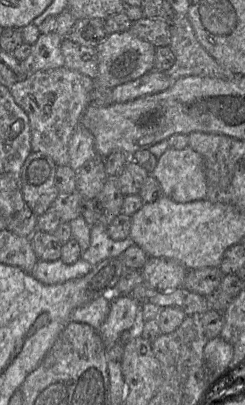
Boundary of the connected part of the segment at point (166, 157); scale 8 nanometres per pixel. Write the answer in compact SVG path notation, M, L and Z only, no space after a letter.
M190 146L184 149L168 148L159 158L151 175L155 177L164 195L178 203L207 199L207 182L203 157Z

